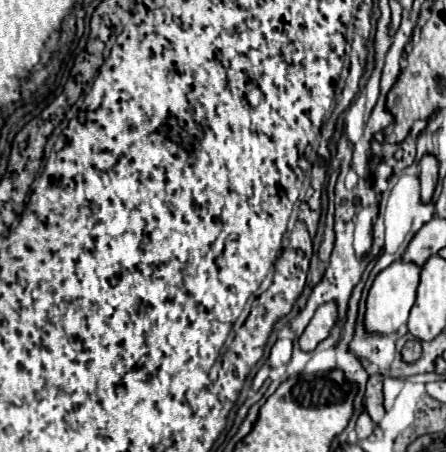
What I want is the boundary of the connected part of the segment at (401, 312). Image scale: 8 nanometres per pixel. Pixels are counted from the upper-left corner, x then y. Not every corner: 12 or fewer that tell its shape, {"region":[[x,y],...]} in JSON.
{"region":[[392,262],[368,294],[366,330],[406,324],[420,266]]}

